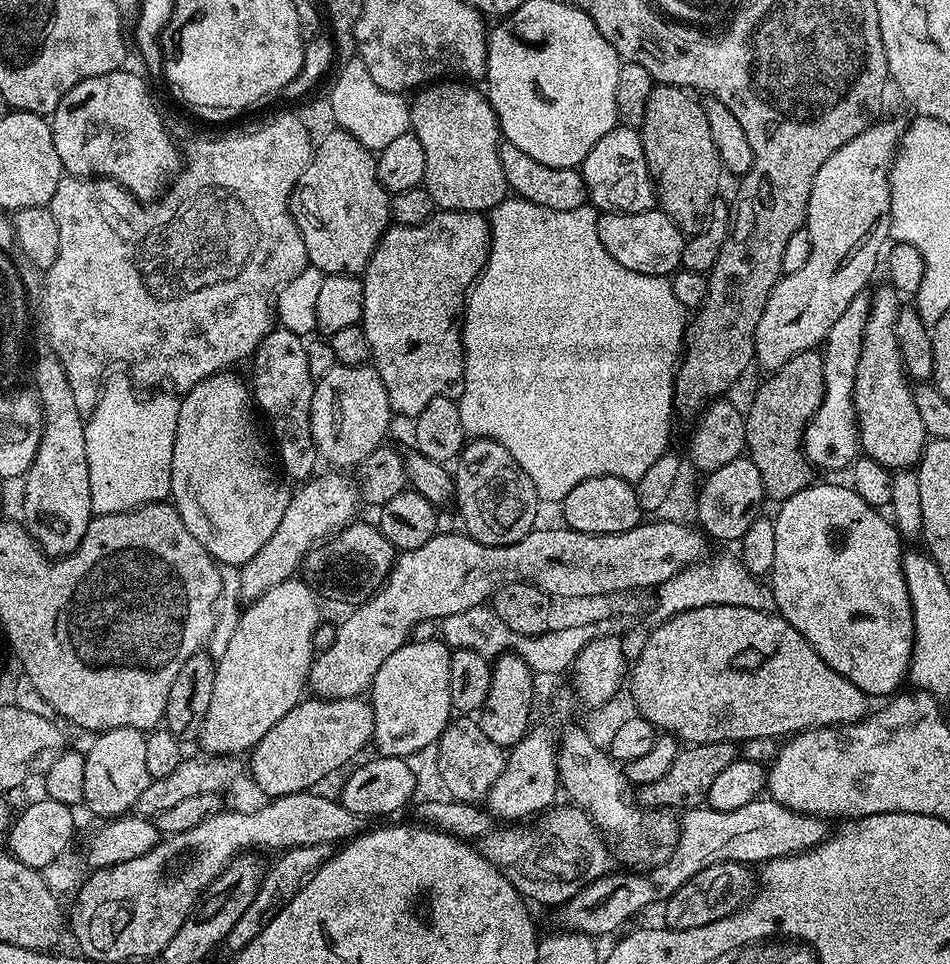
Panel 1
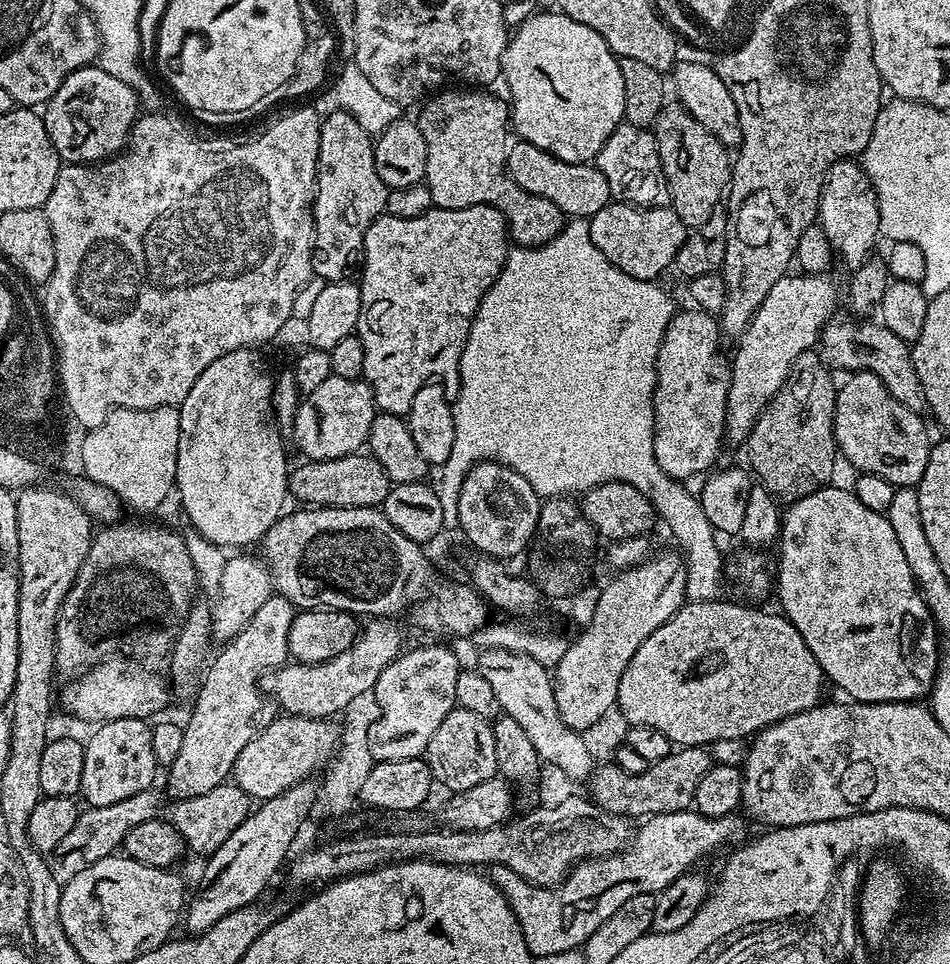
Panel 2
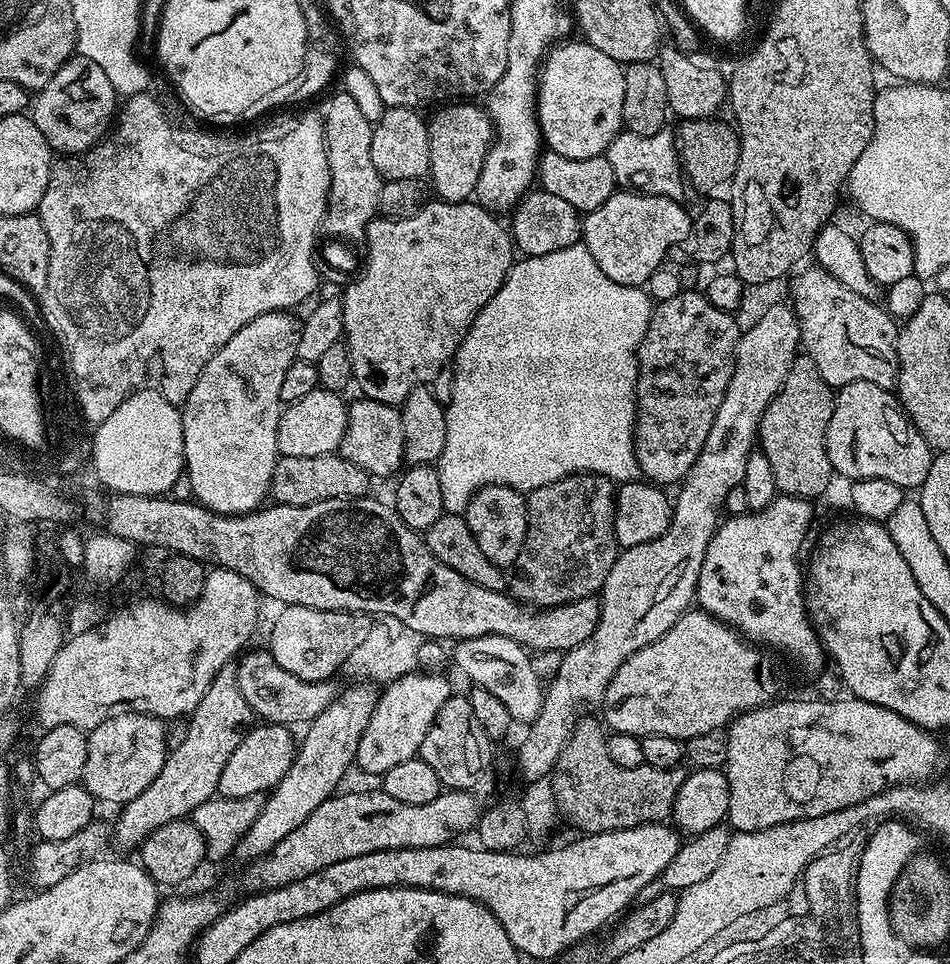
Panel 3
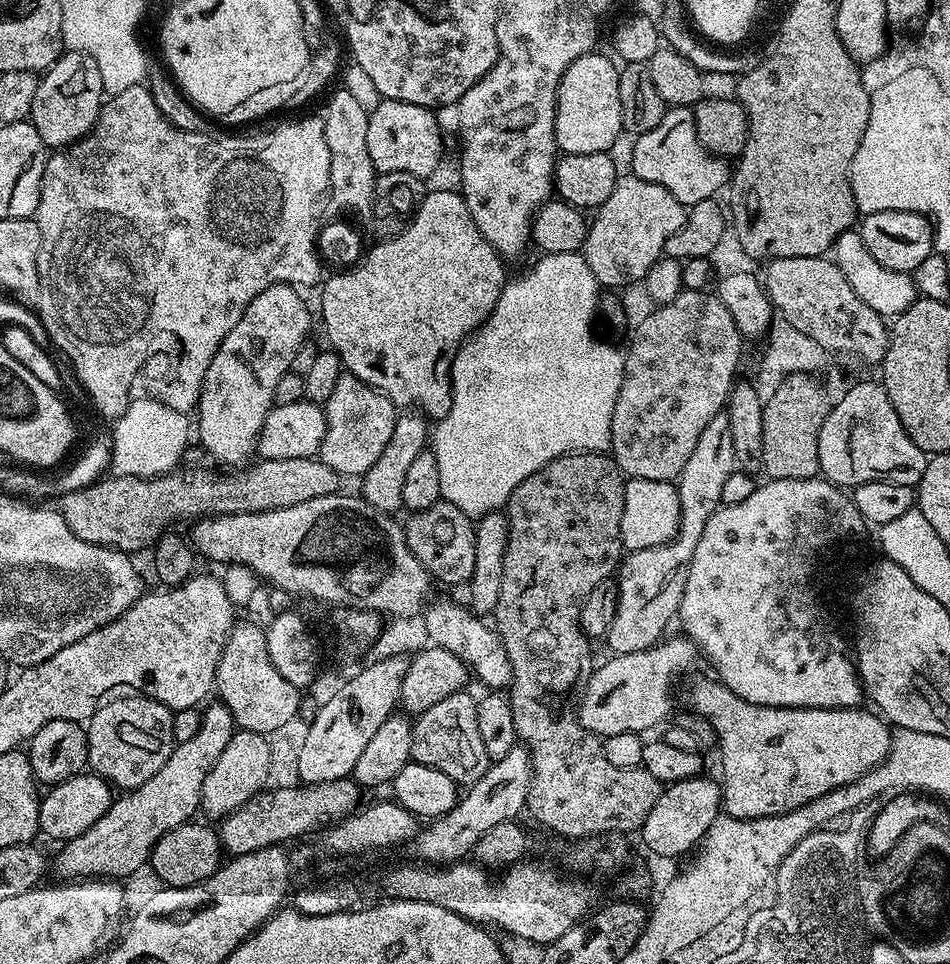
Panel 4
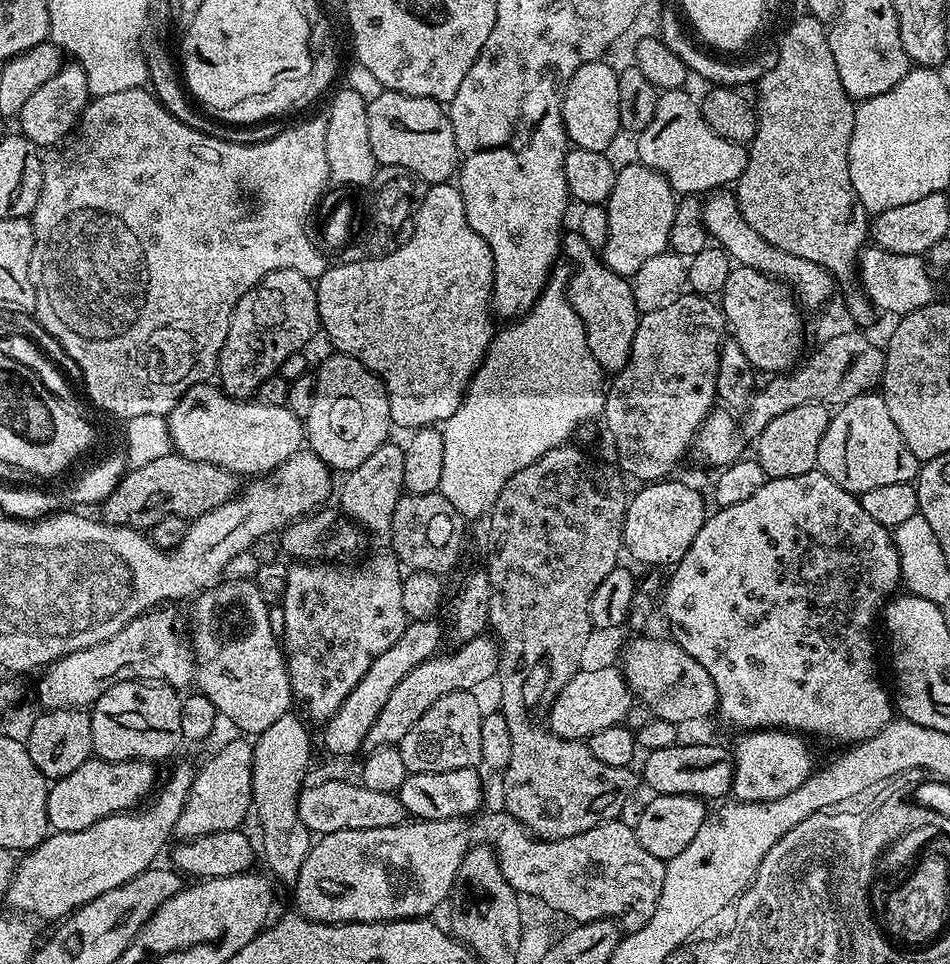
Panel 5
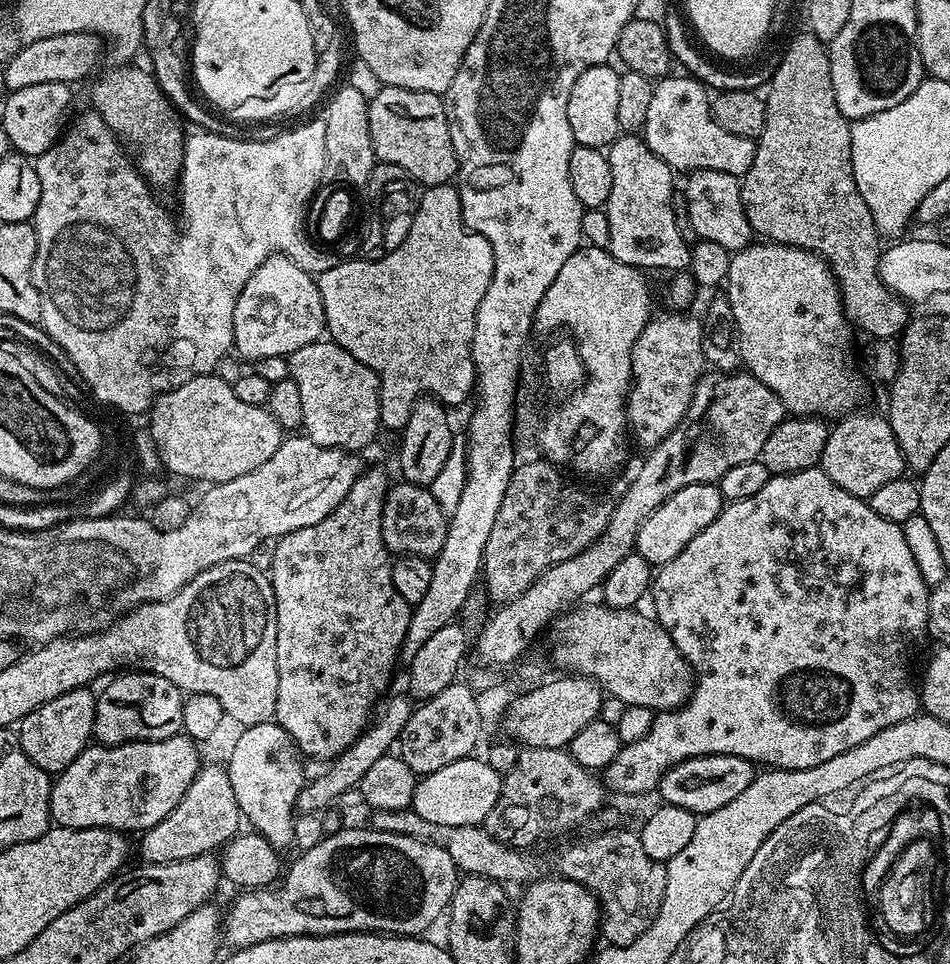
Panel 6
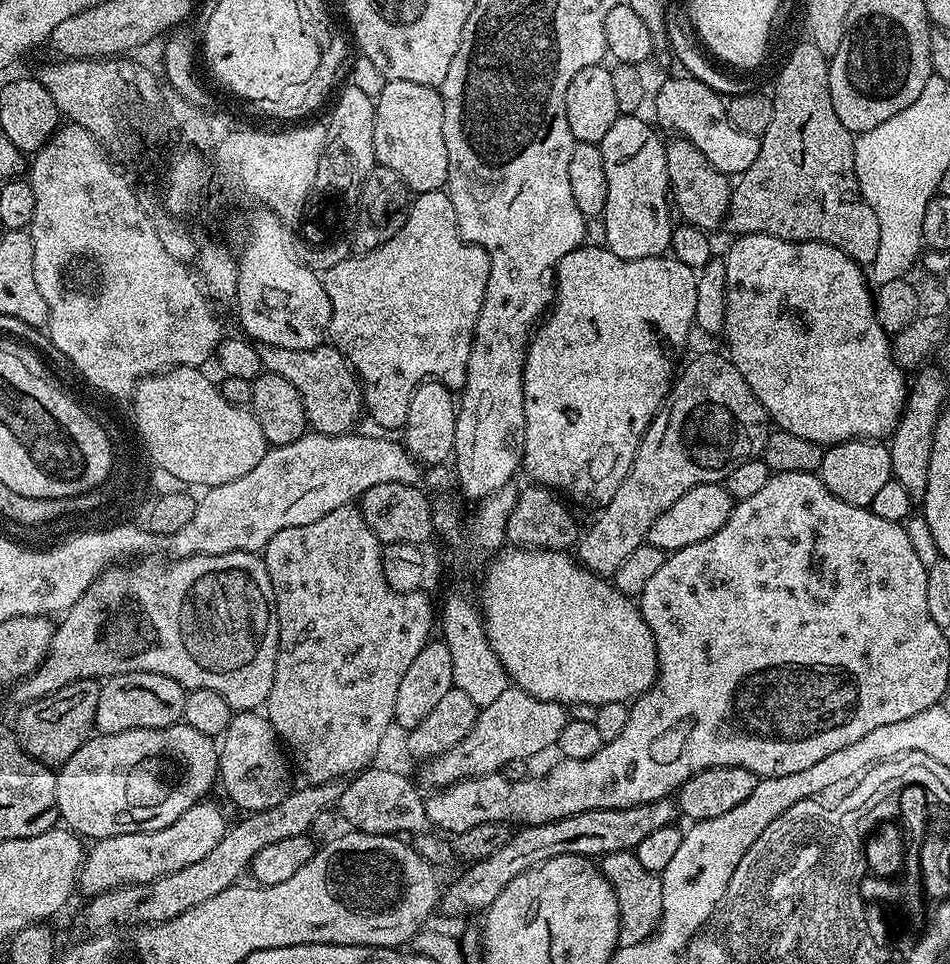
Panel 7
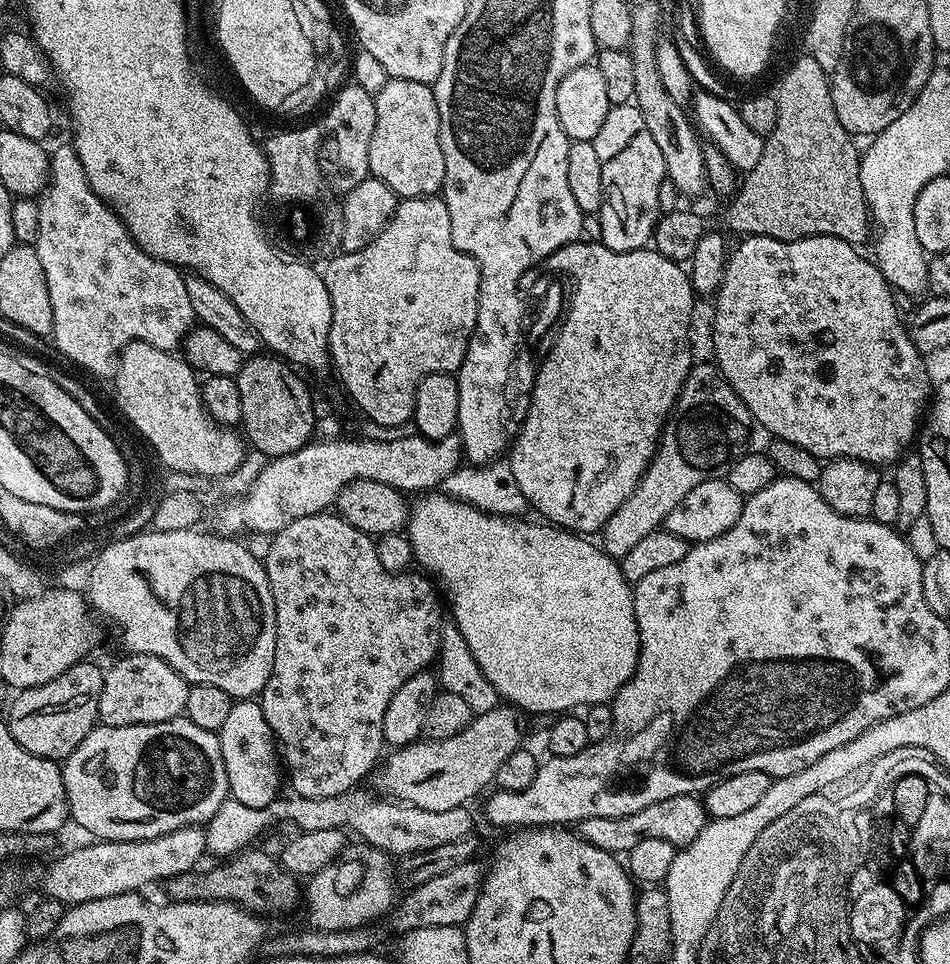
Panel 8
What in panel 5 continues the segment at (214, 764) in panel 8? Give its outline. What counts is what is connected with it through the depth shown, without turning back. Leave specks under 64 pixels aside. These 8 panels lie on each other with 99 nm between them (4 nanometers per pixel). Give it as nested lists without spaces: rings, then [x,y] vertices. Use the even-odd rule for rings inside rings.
[[[93,758],[82,762],[78,770],[66,774],[48,789],[46,810],[49,829],[58,832],[86,830],[86,826],[94,826],[94,822],[102,818],[115,816],[117,812],[130,812],[143,805],[157,787],[156,768],[155,763],[146,760],[110,761]]]

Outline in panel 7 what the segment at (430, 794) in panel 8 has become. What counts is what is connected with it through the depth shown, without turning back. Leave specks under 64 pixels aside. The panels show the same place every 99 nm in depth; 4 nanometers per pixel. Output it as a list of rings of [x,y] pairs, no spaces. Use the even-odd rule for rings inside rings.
[[[509,686],[502,690],[502,695],[497,700],[490,702],[490,706],[477,711],[470,734],[466,734],[458,746],[423,765],[424,780],[433,784],[433,789],[439,790],[447,788],[449,784],[456,784],[459,780],[470,780],[473,776],[499,773],[515,760],[531,761],[531,756],[555,745],[558,734],[562,734],[562,728],[569,718],[570,712],[565,705],[553,700],[534,698],[529,692]]]

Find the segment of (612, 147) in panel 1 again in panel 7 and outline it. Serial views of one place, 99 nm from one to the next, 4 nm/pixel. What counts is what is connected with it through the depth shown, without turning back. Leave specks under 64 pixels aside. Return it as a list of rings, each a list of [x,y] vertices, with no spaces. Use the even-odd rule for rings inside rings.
[[[679,74],[668,80],[656,92],[656,120],[661,129],[669,128],[672,134],[679,134],[690,141],[709,162],[729,177],[739,177],[741,172],[750,170],[754,158],[758,158],[760,137],[756,134],[742,134],[728,117],[728,105],[721,93],[710,90],[701,80],[693,76]]]

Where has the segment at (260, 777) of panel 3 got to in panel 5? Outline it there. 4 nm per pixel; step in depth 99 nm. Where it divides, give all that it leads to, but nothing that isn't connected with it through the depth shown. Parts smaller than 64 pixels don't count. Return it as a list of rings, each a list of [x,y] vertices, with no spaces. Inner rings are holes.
[[[228,740],[204,765],[196,768],[196,777],[188,791],[186,806],[178,814],[175,835],[180,840],[193,840],[202,834],[234,830],[250,816],[252,805],[253,745],[244,740]]]

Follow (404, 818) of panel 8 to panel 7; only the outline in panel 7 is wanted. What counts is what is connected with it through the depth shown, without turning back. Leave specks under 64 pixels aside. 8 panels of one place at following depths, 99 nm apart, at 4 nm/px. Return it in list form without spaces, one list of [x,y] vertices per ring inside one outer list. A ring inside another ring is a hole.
[[[369,766],[347,781],[338,811],[349,820],[353,829],[379,836],[415,834],[429,827],[424,809],[425,797],[403,776],[392,768]]]

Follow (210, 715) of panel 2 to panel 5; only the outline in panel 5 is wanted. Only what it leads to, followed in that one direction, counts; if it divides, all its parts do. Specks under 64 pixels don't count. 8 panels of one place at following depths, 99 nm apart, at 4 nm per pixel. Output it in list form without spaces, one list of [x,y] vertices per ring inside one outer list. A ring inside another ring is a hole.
[[[180,764],[165,780],[163,777],[158,791],[143,806],[137,806],[130,812],[117,812],[115,816],[102,818],[94,822],[94,826],[86,826],[86,830],[53,831],[37,848],[19,857],[16,873],[10,882],[6,897],[6,903],[12,907],[9,909],[27,914],[29,917],[41,916],[44,920],[56,922],[69,916],[86,902],[106,894],[106,890],[120,888],[138,874],[153,867],[157,863],[156,855],[163,850],[164,843],[170,838],[173,839],[178,814],[182,814],[186,806],[188,791],[195,777],[196,768],[193,765]]]

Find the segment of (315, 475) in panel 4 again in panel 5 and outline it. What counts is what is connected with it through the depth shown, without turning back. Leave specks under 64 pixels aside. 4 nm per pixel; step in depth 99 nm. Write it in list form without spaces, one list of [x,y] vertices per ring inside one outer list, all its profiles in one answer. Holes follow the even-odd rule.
[[[169,454],[125,472],[114,492],[102,503],[102,516],[109,524],[137,530],[151,530],[167,516],[181,516],[191,522],[222,506],[222,502],[232,499],[241,488],[241,481],[234,472],[210,462],[194,462],[185,456]]]

